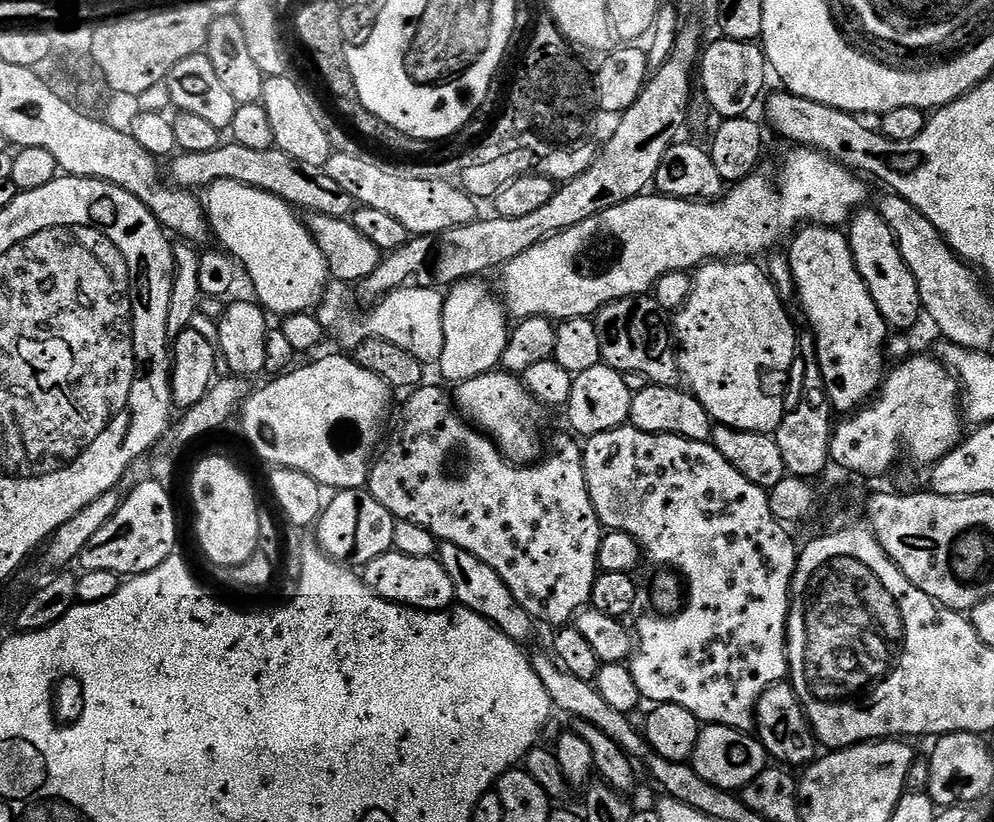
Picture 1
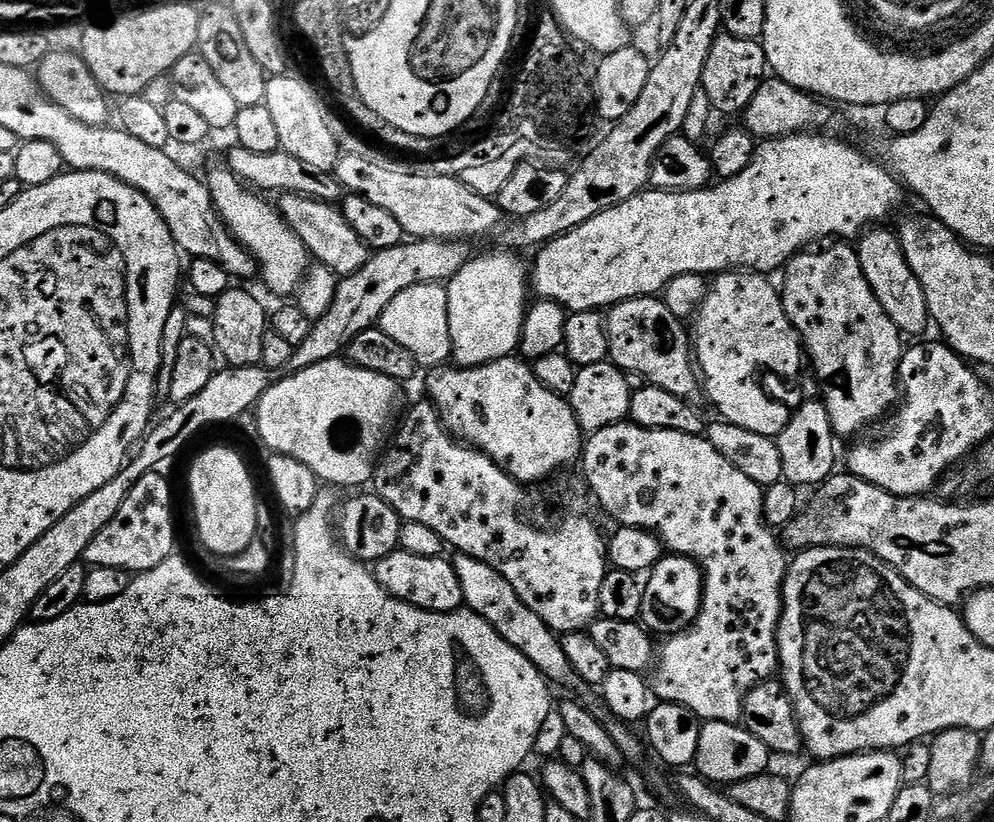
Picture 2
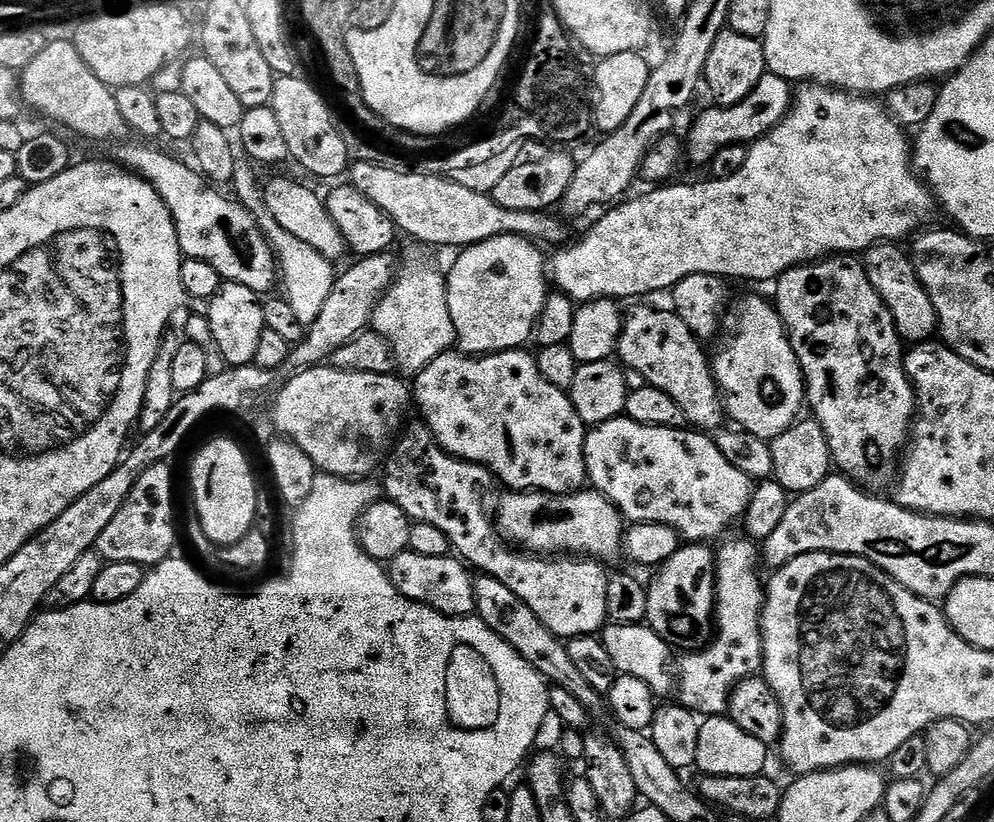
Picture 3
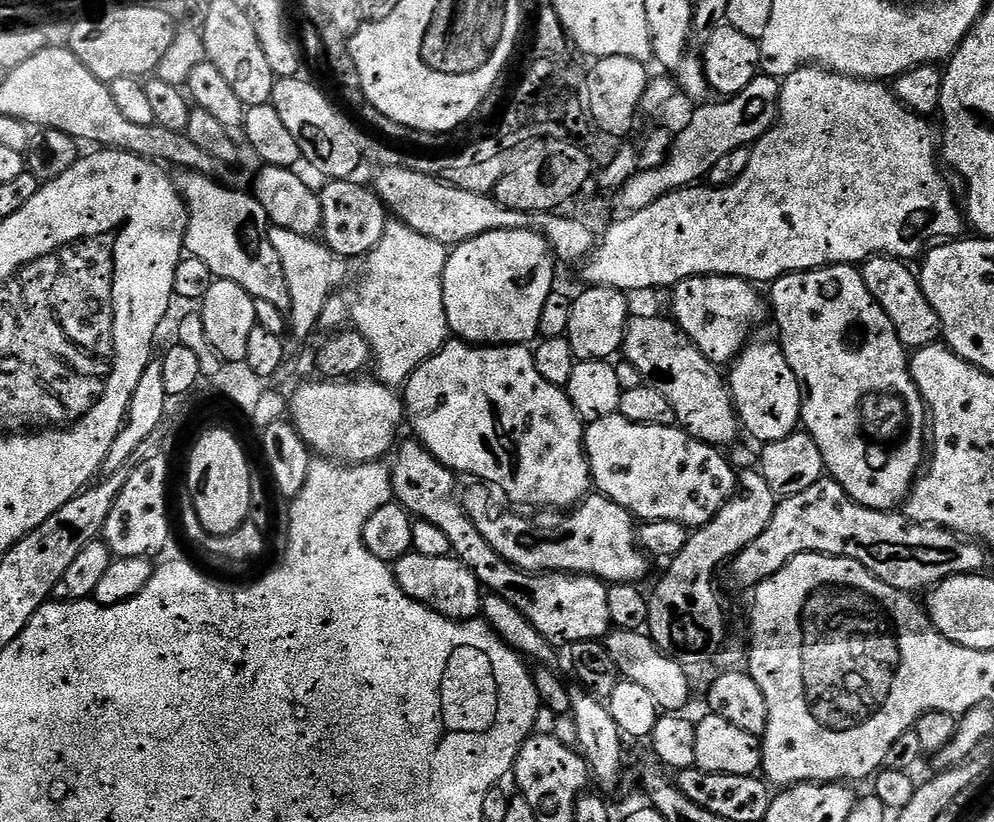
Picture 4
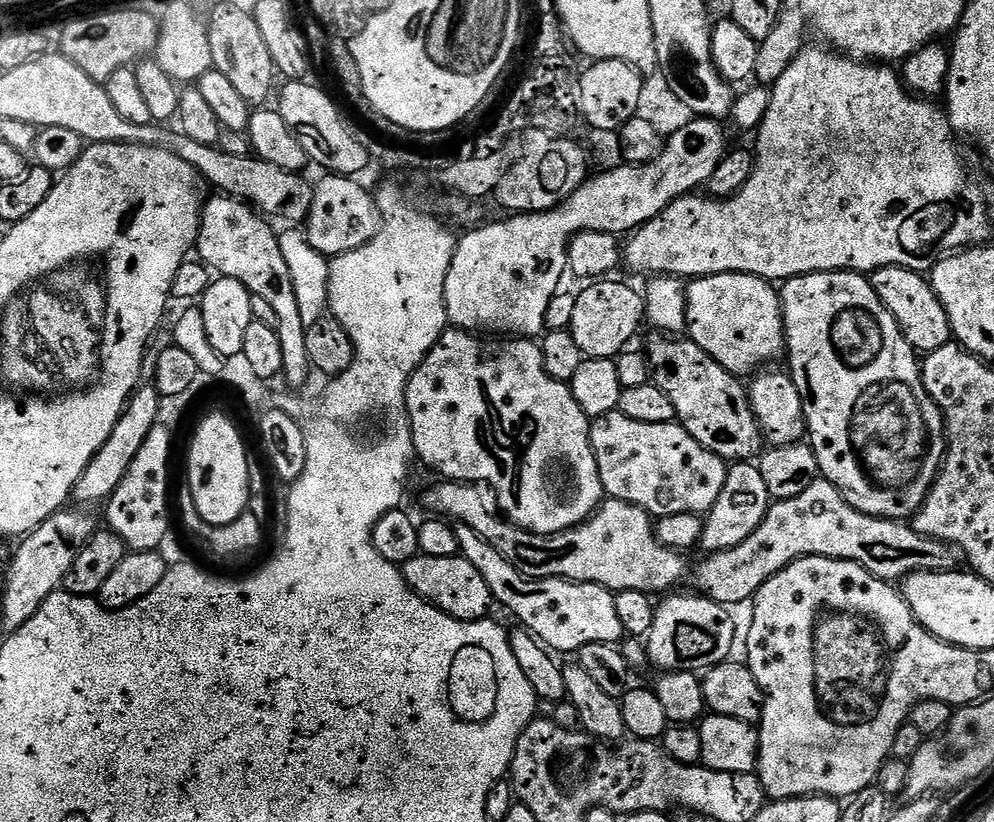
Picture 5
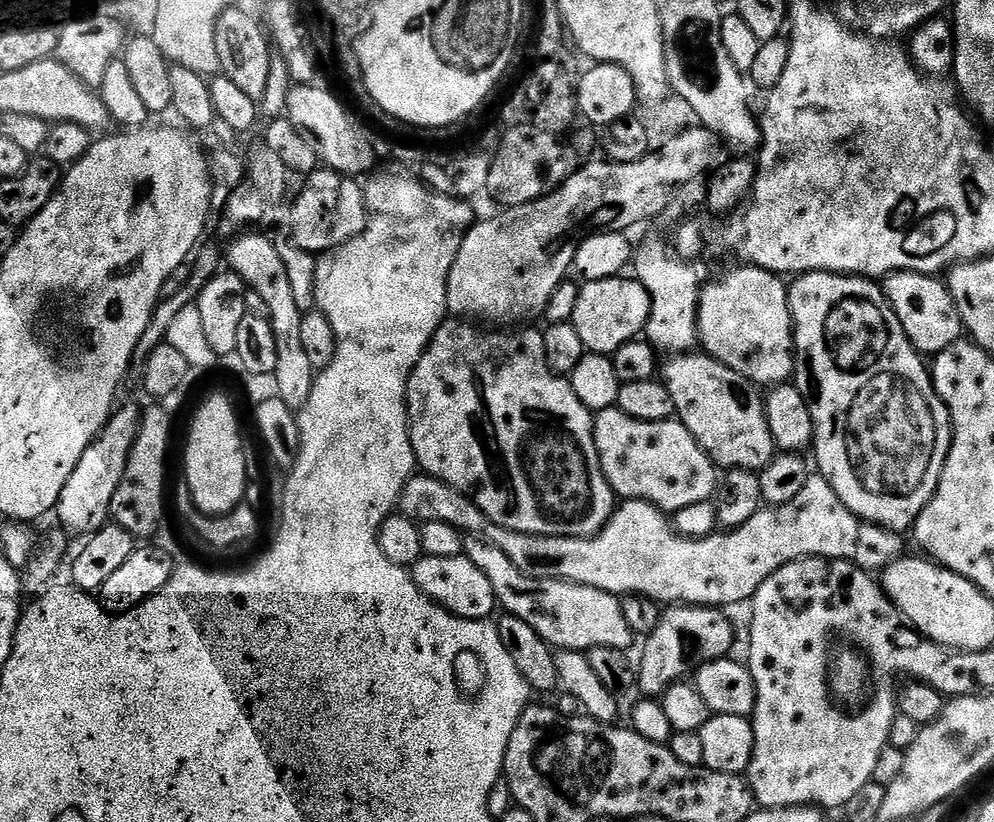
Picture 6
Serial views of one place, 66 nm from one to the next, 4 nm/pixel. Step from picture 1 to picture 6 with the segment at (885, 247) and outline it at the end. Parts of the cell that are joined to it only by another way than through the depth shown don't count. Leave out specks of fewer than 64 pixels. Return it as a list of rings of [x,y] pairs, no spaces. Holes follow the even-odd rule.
[[[889,272],[883,277],[882,287],[898,322],[902,322],[906,338],[916,347],[917,352],[932,358],[936,353],[946,350],[946,346],[961,339],[965,331],[964,324],[943,279],[922,272]]]

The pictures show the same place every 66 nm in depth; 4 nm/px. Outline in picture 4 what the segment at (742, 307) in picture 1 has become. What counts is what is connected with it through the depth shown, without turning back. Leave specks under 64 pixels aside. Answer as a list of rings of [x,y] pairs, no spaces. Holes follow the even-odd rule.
[[[749,343],[744,351],[731,361],[732,373],[729,371],[726,379],[743,431],[760,440],[761,445],[766,445],[770,442],[778,442],[797,431],[801,423],[800,383],[790,362],[786,362],[786,354],[779,343],[756,343]]]

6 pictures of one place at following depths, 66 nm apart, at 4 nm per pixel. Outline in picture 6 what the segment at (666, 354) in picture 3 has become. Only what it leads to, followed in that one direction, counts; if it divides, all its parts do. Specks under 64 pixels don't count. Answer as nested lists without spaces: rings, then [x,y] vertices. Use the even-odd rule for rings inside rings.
[[[693,350],[687,354],[676,354],[665,359],[662,364],[662,383],[670,394],[676,407],[675,415],[681,424],[690,430],[690,434],[700,443],[700,448],[711,458],[712,463],[720,470],[746,470],[760,473],[777,455],[778,449],[770,434],[768,415],[764,413],[765,401],[759,396],[757,389],[748,383],[742,374],[734,374],[730,366],[722,366],[715,358]]]

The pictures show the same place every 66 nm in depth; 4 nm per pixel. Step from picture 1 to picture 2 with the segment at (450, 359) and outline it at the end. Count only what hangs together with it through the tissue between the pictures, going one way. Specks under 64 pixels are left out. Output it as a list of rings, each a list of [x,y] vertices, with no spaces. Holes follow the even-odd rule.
[[[508,250],[488,252],[485,256],[473,255],[471,260],[447,281],[448,321],[450,322],[450,342],[452,360],[461,368],[477,368],[495,360],[513,355],[520,347],[520,335],[524,325],[524,313],[530,297],[530,276],[526,264],[519,260],[519,255]]]

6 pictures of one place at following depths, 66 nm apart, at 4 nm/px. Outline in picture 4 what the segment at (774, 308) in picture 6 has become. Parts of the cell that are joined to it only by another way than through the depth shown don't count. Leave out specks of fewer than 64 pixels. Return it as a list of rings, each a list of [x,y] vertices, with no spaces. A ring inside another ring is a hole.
[[[691,276],[671,289],[670,316],[708,360],[724,366],[744,351],[753,339],[752,331],[763,322],[764,312],[766,316],[766,300],[759,291],[753,281],[737,276]]]

